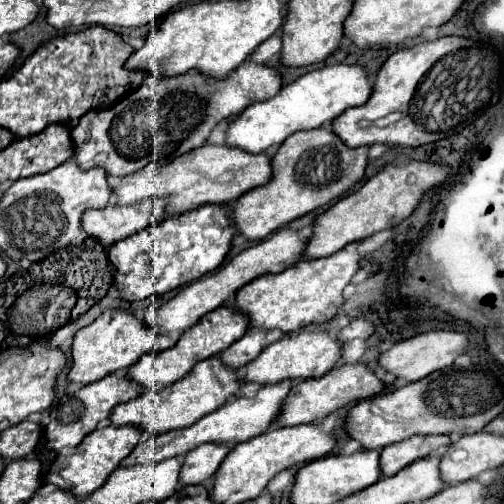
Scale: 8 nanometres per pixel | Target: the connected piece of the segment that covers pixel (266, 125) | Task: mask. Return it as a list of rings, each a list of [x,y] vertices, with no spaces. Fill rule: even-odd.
[[[334,64],[312,72],[306,72],[292,84],[282,86],[282,90],[262,102],[250,104],[244,114],[240,114],[228,128],[226,144],[244,148],[246,152],[266,152],[280,146],[288,136],[298,130],[312,130],[318,126],[328,126],[344,110],[362,106],[372,96],[372,82],[368,72],[360,64]]]

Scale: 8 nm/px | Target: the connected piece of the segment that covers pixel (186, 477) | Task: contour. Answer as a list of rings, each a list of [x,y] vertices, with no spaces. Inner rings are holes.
[[[202,444],[188,452],[184,456],[180,484],[204,484],[206,480],[210,480],[232,448],[234,444]]]

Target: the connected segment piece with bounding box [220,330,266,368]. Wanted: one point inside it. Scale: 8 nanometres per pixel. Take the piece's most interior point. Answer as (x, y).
(246, 349)

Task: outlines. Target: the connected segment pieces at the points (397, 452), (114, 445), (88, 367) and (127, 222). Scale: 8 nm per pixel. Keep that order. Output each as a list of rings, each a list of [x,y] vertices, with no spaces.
[[[412,436],[382,450],[380,468],[386,476],[400,472],[404,466],[412,464],[414,460],[426,458],[428,454],[436,452],[442,446],[450,444],[450,436]]]
[[[102,424],[92,434],[88,434],[72,454],[58,456],[50,472],[46,474],[46,480],[64,490],[72,490],[82,500],[84,496],[92,494],[108,480],[108,476],[118,468],[118,464],[130,456],[130,452],[136,448],[142,436],[144,436],[144,430],[134,424],[128,424],[128,426]]]
[[[108,310],[102,316],[98,316],[90,326],[78,330],[74,336],[74,346],[72,346],[72,358],[74,364],[70,368],[70,380],[72,382],[96,382],[104,378],[106,374],[126,370],[132,364],[136,364],[144,354],[148,352],[158,352],[172,348],[176,344],[176,338],[170,338],[168,334],[158,334],[142,318],[138,318],[130,310]]]
[[[148,198],[128,206],[108,204],[106,208],[90,208],[82,216],[82,228],[102,244],[112,246],[114,242],[140,232],[152,222],[162,220],[166,216],[166,208],[166,198]]]

